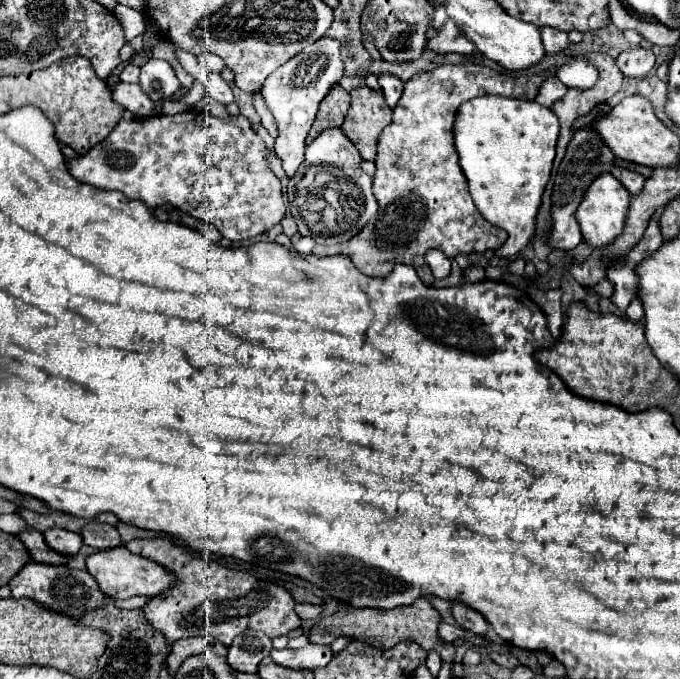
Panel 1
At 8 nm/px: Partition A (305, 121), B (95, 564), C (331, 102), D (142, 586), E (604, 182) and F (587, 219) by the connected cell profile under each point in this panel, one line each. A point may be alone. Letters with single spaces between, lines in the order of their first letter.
A
B D
C
E F

